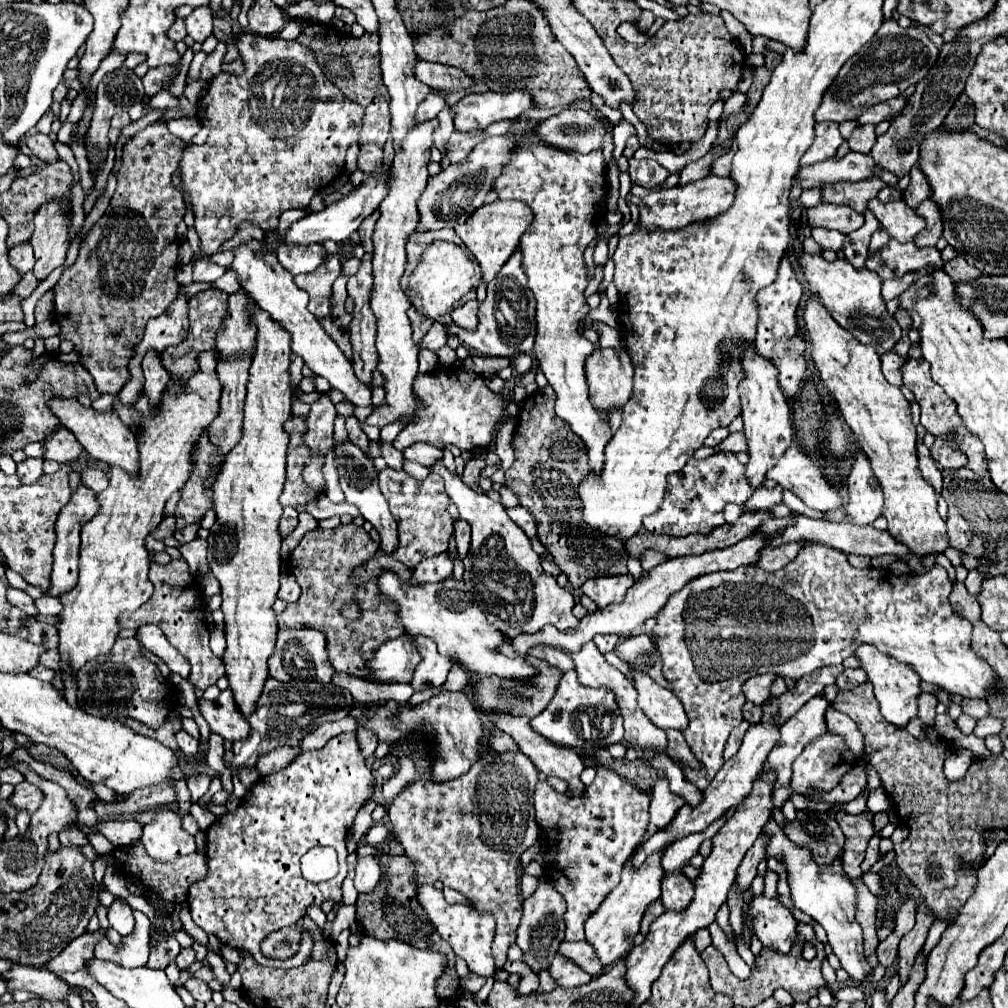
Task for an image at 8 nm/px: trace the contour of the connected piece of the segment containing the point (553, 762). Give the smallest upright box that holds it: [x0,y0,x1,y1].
[488,712,584,794]

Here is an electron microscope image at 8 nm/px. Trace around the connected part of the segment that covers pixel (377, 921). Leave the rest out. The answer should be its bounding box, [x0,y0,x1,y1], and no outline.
[356,854,460,998]

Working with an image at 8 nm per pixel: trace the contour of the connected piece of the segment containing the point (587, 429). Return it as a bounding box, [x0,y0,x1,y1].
[492,117,612,474]

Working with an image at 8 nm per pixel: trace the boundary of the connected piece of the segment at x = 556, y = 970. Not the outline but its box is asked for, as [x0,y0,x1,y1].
[548,954,592,988]

